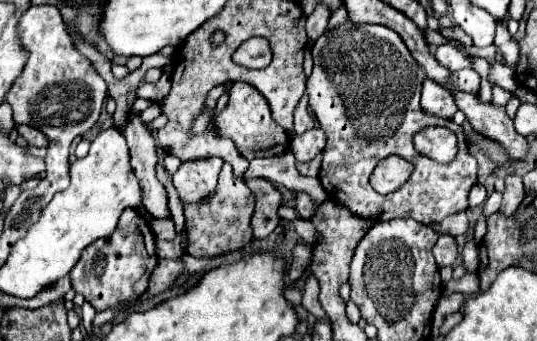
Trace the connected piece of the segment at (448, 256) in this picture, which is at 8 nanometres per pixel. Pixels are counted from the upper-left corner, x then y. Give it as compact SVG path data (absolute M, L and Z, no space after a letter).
M442 234L438 238L438 242L434 244L432 252L434 252L434 258L436 258L436 264L438 266L450 266L450 264L454 264L456 262L456 256L458 256L456 238L454 236L448 236L448 234Z

